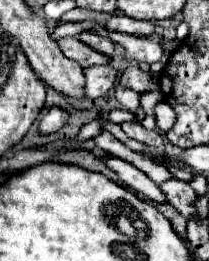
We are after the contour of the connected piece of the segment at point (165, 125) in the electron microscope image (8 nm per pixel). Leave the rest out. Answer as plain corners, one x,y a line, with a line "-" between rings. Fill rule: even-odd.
159,101
155,107
155,115
157,115
157,127
161,129
161,133
167,133
175,123
173,107
167,101

